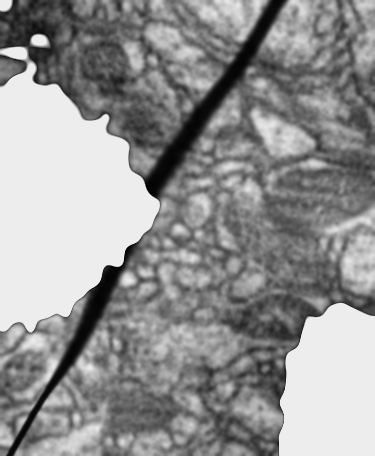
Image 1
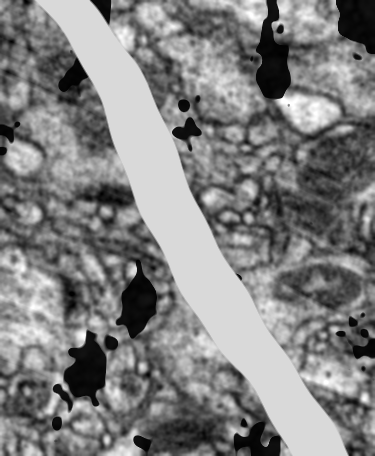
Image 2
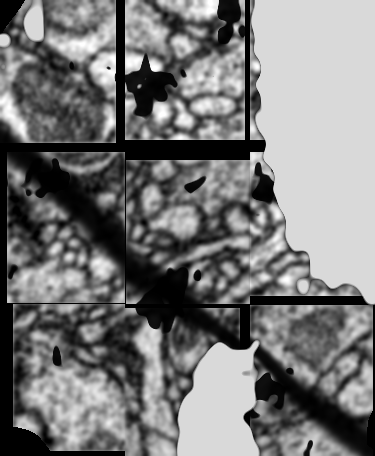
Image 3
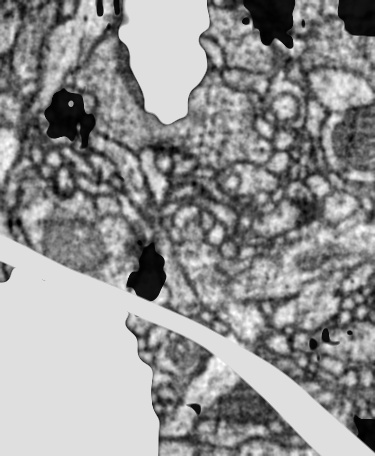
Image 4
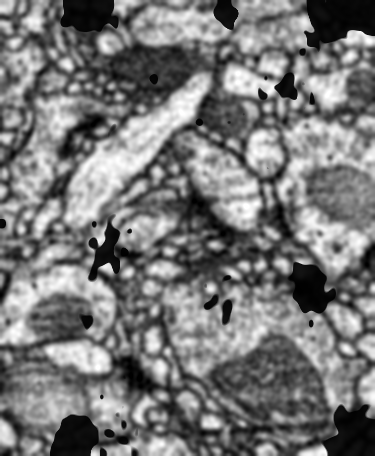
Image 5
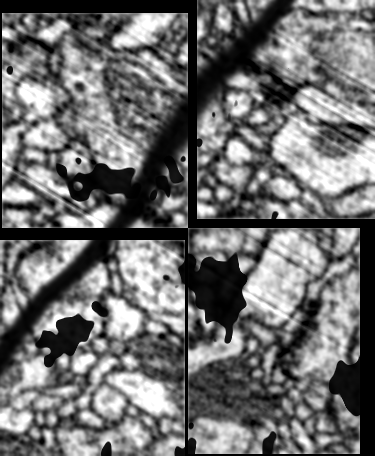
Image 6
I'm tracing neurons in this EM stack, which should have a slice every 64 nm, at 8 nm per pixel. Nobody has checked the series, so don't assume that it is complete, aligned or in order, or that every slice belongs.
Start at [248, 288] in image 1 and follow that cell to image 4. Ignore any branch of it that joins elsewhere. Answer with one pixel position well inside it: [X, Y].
[339, 206]

